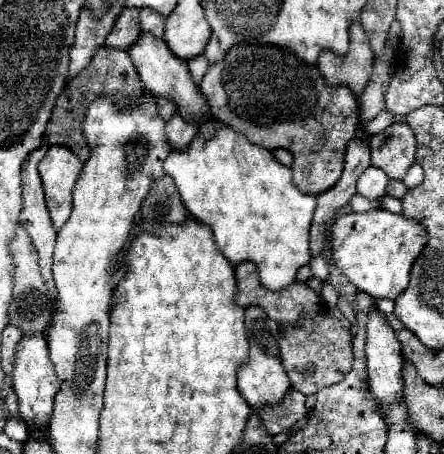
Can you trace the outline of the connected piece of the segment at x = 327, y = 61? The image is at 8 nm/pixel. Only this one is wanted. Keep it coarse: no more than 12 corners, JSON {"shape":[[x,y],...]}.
{"shape":[[353,22],[349,54],[321,54],[329,86],[359,98],[375,56],[363,26]]}

